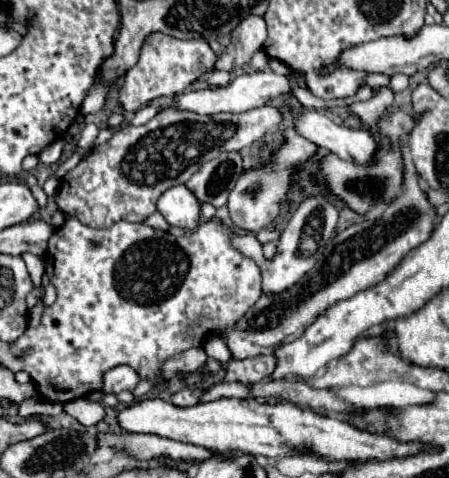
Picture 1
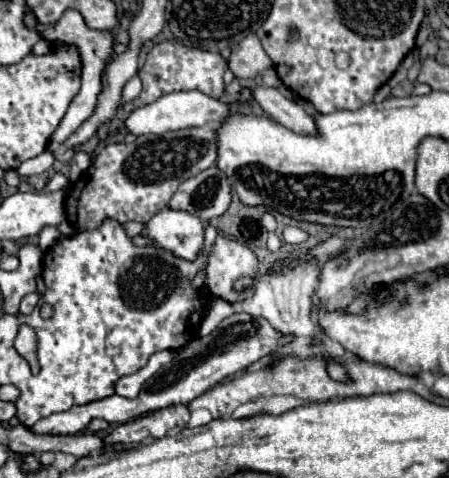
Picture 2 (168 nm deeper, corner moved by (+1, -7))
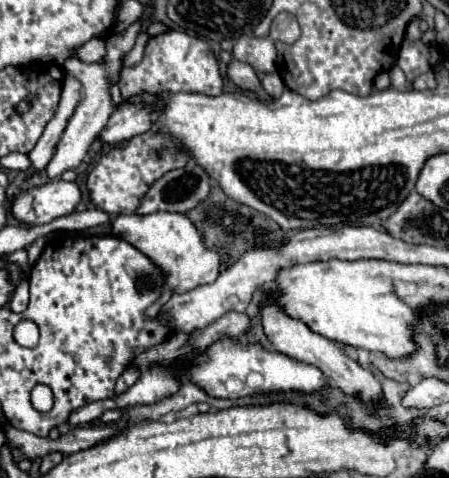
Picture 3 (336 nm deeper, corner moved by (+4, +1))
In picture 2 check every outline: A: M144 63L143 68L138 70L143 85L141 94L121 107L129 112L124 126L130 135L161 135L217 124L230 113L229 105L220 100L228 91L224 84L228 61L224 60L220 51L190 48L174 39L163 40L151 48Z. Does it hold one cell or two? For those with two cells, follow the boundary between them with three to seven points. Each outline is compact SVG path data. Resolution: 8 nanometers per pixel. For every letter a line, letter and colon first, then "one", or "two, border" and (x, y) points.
A: two, border (219, 99), (197, 89), (172, 91), (161, 95), (150, 103), (135, 107), (129, 113)

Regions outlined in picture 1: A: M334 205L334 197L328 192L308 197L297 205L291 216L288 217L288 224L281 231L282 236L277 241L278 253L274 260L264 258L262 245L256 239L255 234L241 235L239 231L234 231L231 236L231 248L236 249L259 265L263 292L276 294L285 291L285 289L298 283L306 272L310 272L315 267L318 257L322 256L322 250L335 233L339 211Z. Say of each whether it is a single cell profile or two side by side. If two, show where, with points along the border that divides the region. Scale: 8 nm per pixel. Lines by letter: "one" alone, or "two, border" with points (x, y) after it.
A: one

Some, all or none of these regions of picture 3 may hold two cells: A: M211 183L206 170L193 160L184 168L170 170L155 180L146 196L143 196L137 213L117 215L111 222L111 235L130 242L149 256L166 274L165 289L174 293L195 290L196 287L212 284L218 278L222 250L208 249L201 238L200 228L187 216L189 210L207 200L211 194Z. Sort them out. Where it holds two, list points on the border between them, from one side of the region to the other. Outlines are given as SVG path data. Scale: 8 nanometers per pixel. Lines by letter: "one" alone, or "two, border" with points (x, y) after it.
A: two, border (137, 213), (145, 214), (159, 210), (186, 213)

